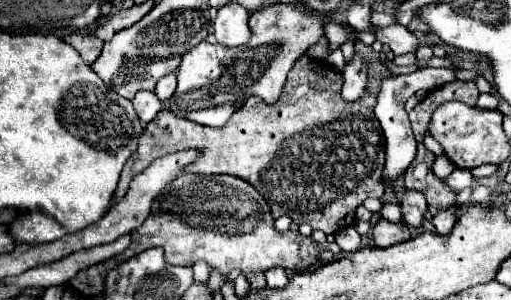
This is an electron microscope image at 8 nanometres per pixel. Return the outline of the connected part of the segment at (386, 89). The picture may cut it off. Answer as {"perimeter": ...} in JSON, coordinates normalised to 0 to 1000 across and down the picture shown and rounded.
{"perimeter":[[[828,227],[828,233],[800,240],[800,247],[757,253],[757,260],[746,267],[746,293],[742,293],[742,313],[738,313],[738,353],[734,353],[734,393],[742,400],[742,413],[750,427],[753,480],[757,480],[757,547],[753,547],[753,567],[750,567],[750,587],[753,587],[757,607],[777,600],[777,587],[796,567],[796,553],[808,540],[812,500],[816,500],[816,473],[812,473],[812,453],[804,440],[800,393],[793,387],[793,340],[816,300],[847,300],[855,287],[867,287],[867,280],[883,273],[883,267],[890,267],[890,233],[886,227]]]}

